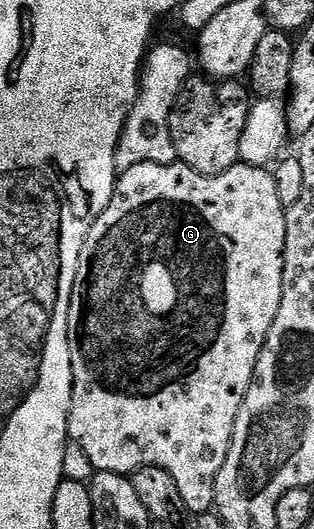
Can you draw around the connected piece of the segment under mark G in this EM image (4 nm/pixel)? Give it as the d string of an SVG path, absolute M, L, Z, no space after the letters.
M140 162L140 166L132 166L132 170L124 170L114 181L114 193L110 204L96 218L88 238L84 242L84 250L80 250L80 266L76 270L76 282L70 299L70 313L68 314L68 346L72 358L72 378L74 379L74 393L70 403L70 431L69 439L92 458L92 466L95 472L115 472L121 476L130 476L140 468L159 468L168 470L180 486L180 495L184 497L184 503L192 513L209 512L214 508L216 498L216 478L224 466L224 458L228 458L230 439L236 426L236 414L240 414L240 406L244 406L244 398L250 389L250 383L256 370L256 362L260 358L260 350L268 338L268 330L272 330L272 322L276 322L276 310L280 310L280 298L282 297L282 279L284 278L284 250L286 249L286 207L280 202L280 194L276 190L276 178L269 167L257 164L236 163L224 174L219 176L205 176L196 170L192 170L184 163L157 164L156 162Z

